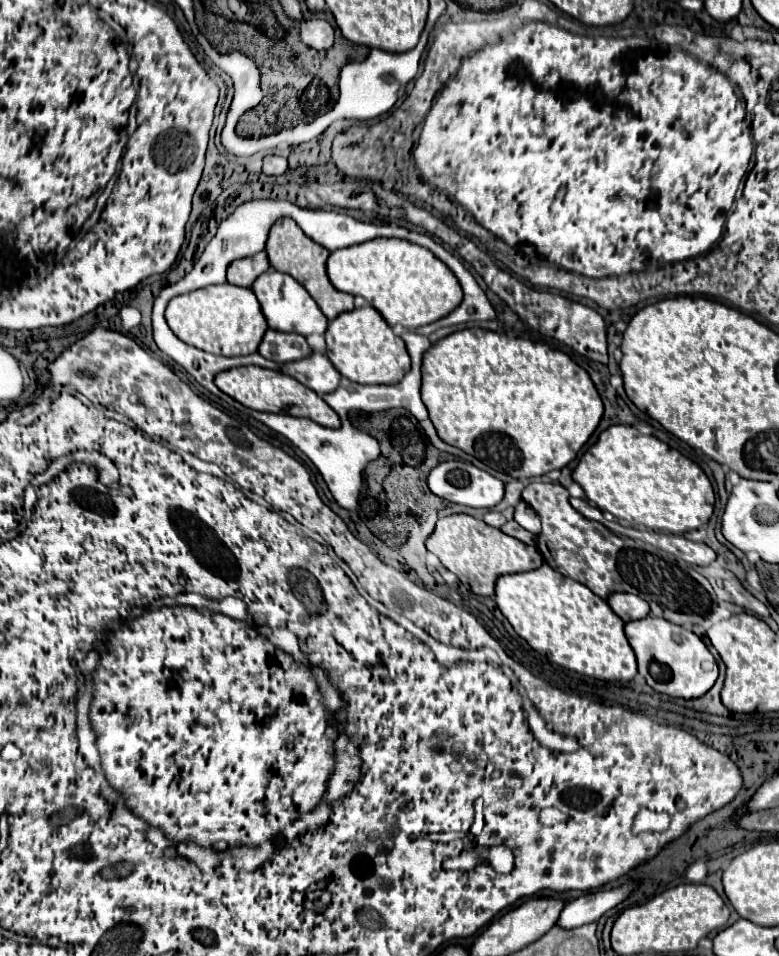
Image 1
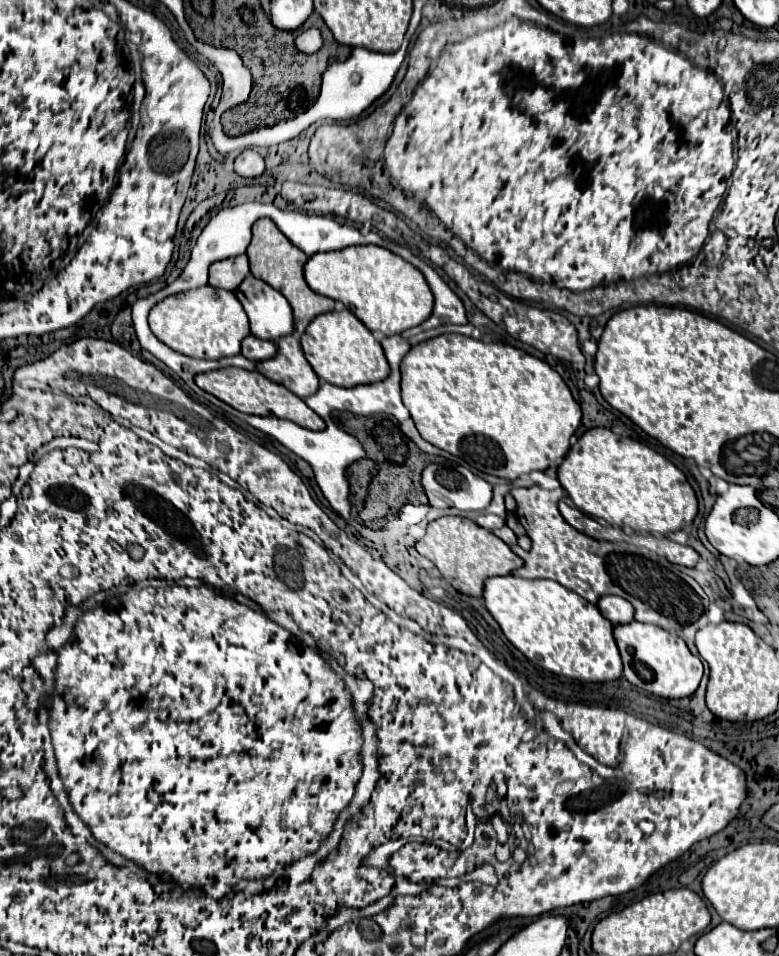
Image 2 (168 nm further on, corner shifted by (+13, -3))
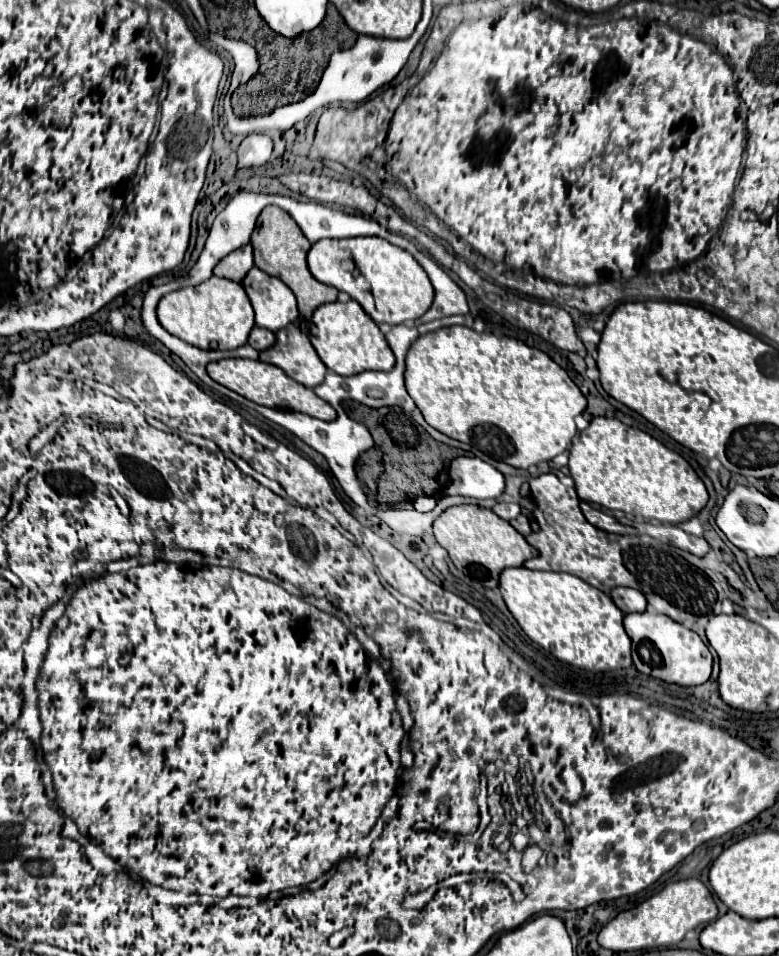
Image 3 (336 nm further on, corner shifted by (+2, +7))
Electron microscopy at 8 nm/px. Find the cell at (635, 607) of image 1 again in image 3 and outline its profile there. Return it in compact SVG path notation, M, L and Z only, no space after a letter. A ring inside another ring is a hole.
M614 588L610 592L614 604L624 612L624 614L630 614L630 612L644 612L646 610L646 598L642 592L634 590L634 588Z

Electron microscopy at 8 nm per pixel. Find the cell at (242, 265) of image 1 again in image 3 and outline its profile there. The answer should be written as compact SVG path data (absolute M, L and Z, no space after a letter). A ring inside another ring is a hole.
M246 244L238 250L234 250L232 254L228 254L224 260L220 260L220 264L216 264L214 274L220 278L228 278L234 282L240 282L248 270L254 266L254 258L252 258L252 246Z

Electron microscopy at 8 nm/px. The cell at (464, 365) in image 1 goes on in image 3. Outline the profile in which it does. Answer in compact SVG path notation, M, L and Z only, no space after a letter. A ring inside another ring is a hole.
M466 326L440 328L440 330L436 330L436 332L428 332L428 334L424 334L424 336L418 336L418 340L410 346L408 356L406 356L404 380L406 380L406 390L408 390L408 394L412 396L412 400L414 400L416 406L420 408L424 420L426 420L432 428L440 430L442 434L446 434L446 436L450 436L450 438L454 438L454 440L472 444L472 446L476 446L478 450L482 450L484 454L488 454L490 458L500 460L500 462L506 462L506 464L510 464L510 466L514 466L514 468L528 468L528 466L532 466L532 464L538 464L538 462L544 462L544 460L548 462L548 460L552 460L554 456L562 454L562 452L570 446L572 438L574 438L576 432L578 432L578 430L576 430L576 424L574 424L574 418L576 418L578 414L582 414L584 408L586 408L586 398L584 398L584 394L578 390L578 386L570 380L570 376L568 376L548 354L544 354L544 352L538 350L538 348L526 346L522 340L508 338L508 336L496 336L496 334L490 334L490 332L478 334L478 332L474 332L472 328L466 328Z

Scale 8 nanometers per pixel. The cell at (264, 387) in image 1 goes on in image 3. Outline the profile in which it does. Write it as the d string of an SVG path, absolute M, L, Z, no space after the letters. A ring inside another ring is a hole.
M230 358L218 360L214 364L208 364L208 376L212 380L216 380L218 384L234 390L236 394L258 402L260 406L270 406L270 408L286 408L294 412L302 412L320 420L334 420L336 418L336 410L324 402L322 398L318 398L310 388L298 384L296 380L292 380L290 376L286 376L284 370L280 370L278 366L260 362L259 359L251 360L246 358Z

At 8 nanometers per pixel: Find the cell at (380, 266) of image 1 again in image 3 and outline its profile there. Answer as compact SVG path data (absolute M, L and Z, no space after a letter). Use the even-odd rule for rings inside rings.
M382 238L320 240L308 252L308 268L316 280L354 298L376 324L402 324L420 318L434 300L434 288L414 256ZM422 282L422 284L414 284ZM366 286L366 288L364 288Z

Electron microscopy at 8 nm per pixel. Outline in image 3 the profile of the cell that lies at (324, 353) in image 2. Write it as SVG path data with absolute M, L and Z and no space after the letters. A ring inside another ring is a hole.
M354 300L348 302L330 302L316 308L311 318L308 337L320 360L340 376L360 374L364 370L392 370L394 354L376 326L376 322L362 310L362 306Z

